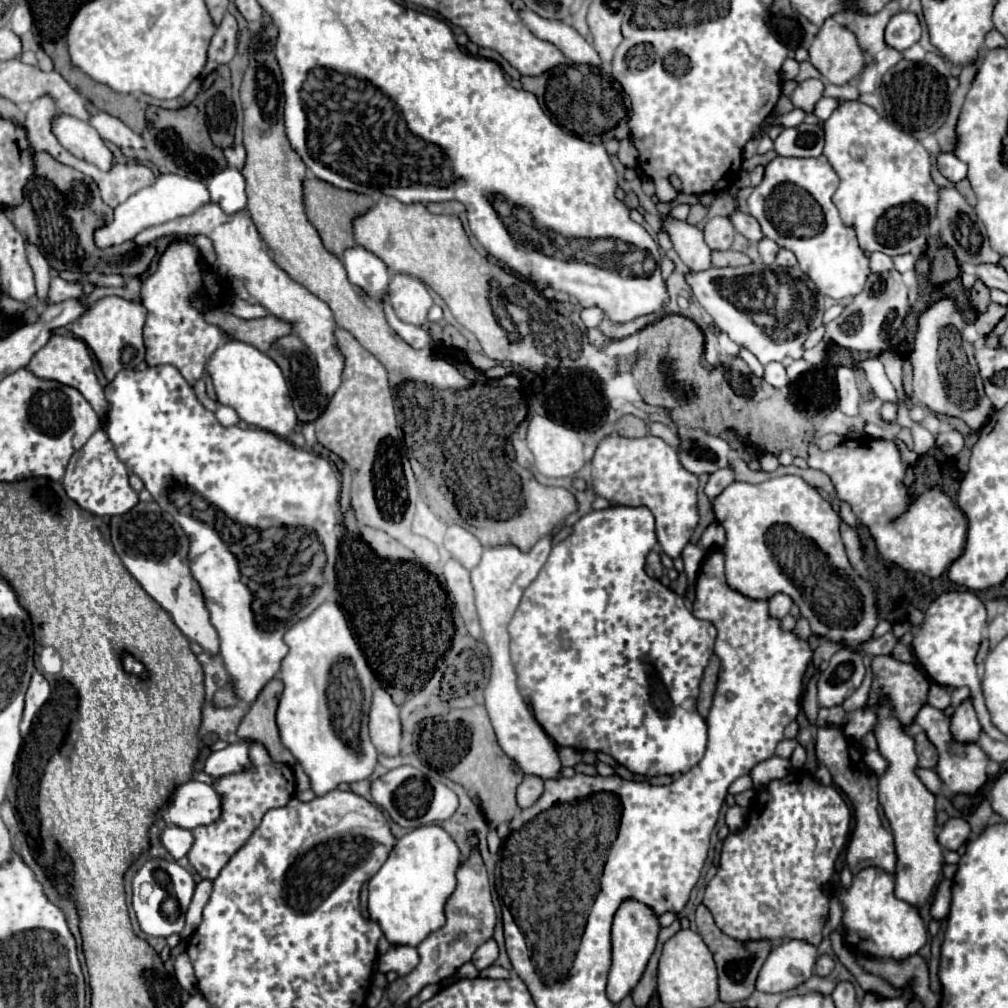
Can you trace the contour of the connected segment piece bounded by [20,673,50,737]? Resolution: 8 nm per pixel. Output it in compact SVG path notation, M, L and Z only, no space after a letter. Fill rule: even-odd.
M34 673L30 679L30 687L26 691L26 705L20 724L21 735L26 737L30 733L30 727L41 707L47 703L50 697L50 685L44 679L44 675Z

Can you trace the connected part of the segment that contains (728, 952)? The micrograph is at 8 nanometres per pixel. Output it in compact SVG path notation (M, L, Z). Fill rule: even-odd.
M698 905L698 909L696 909L696 927L698 927L698 933L702 935L704 943L712 951L716 967L718 967L720 1001L734 1003L734 1001L748 999L754 993L754 983L756 983L758 971L760 971L760 967L764 965L764 961L766 961L766 957L770 953L772 941L748 941L748 943L740 943L740 941L734 941L734 939L726 937L716 927L716 923L712 919L712 913L704 905Z

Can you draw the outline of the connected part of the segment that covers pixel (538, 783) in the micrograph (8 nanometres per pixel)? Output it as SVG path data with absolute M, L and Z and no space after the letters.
M524 777L524 781L520 783L518 787L518 793L516 793L516 799L518 799L518 807L520 809L528 809L532 807L540 795L544 791L544 781L540 777Z

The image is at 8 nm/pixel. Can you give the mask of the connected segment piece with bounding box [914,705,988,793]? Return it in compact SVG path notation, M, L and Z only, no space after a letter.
M924 705L916 719L916 725L920 725L926 731L926 737L930 739L930 743L936 747L938 751L938 765L936 765L936 773L940 775L940 779L948 785L948 789L952 793L976 793L988 779L986 775L986 753L978 747L978 743L960 743L954 741L952 733L950 733L950 717L946 717L940 709L934 709L932 705Z

